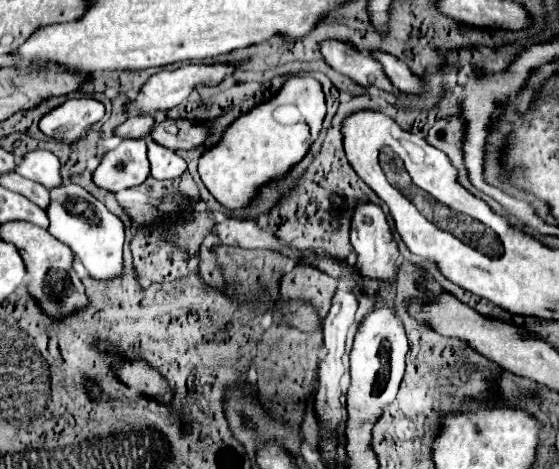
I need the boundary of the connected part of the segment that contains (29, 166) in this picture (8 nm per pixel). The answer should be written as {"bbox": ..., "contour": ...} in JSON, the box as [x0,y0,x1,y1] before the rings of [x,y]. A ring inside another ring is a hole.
{"bbox":[16,151,60,189],"contour":[[[28,151],[16,165],[16,173],[42,183],[46,189],[60,185],[60,161],[50,151]]]}

